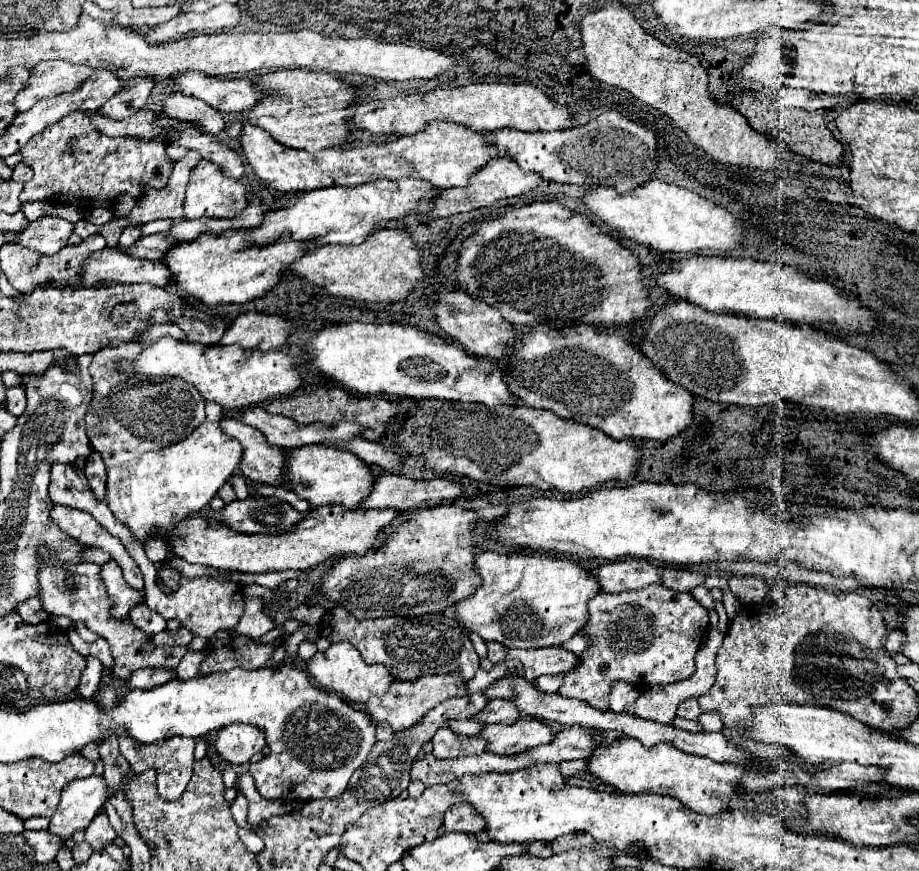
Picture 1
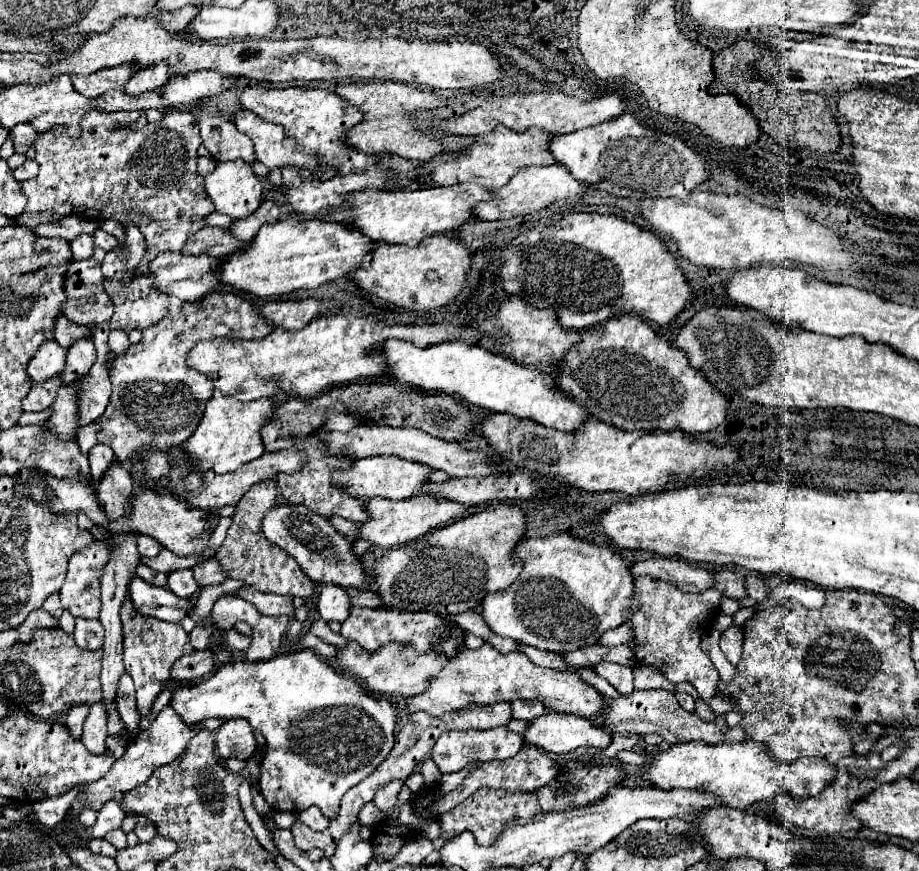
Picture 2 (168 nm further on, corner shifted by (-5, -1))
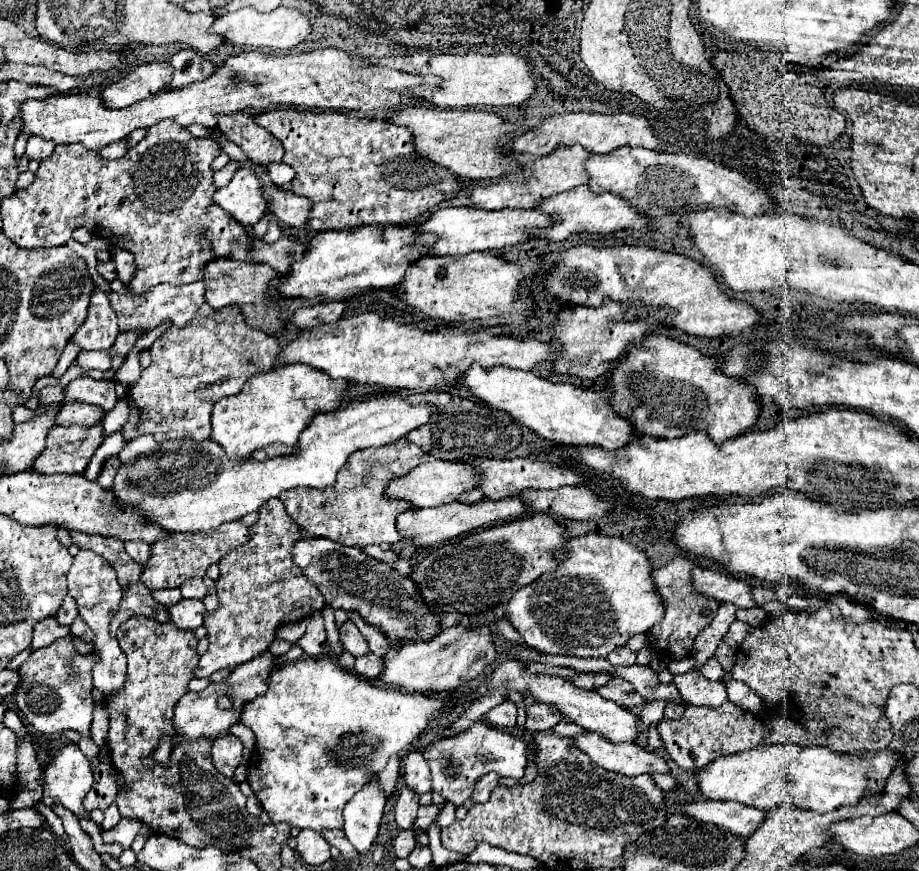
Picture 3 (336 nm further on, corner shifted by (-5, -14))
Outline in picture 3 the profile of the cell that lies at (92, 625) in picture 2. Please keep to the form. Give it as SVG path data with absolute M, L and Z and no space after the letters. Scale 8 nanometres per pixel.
M74 618L72 626L70 626L70 632L72 632L72 634L78 634L80 640L84 640L84 642L92 642L92 640L94 640L94 634L90 632L90 628L88 628L88 626L84 624L84 620L80 620L80 618Z

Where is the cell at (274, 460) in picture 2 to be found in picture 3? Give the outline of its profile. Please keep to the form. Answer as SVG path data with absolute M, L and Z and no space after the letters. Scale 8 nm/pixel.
M382 398L372 402L360 402L350 404L348 410L330 412L330 414L316 414L312 424L300 434L300 450L298 454L290 456L278 456L266 462L258 460L246 460L244 464L232 464L220 452L220 446L212 444L210 440L204 440L200 444L192 444L190 440L166 440L162 444L154 442L154 436L140 436L124 446L124 450L118 454L122 466L116 474L112 492L116 494L118 502L122 504L134 504L142 510L146 520L152 520L166 528L168 532L208 532L218 528L224 522L240 520L244 514L258 512L266 500L278 496L284 490L306 486L306 488L318 488L324 490L334 484L338 470L344 466L346 458L362 448L368 446L384 446L400 440L410 430L418 428L420 424L428 422L428 416L434 412L430 404L408 404L402 398Z

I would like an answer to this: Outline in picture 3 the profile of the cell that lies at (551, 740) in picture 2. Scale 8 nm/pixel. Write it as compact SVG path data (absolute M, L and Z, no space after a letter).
M584 732L572 736L572 748L590 756L592 762L606 770L620 772L624 776L638 776L650 772L668 772L666 760L658 752L648 752L634 742L612 744L596 732Z

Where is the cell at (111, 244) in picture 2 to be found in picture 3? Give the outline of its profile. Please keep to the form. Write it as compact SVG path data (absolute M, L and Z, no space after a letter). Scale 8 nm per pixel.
M114 248L112 250L112 262L116 264L116 274L122 282L130 280L134 274L134 256L122 248Z

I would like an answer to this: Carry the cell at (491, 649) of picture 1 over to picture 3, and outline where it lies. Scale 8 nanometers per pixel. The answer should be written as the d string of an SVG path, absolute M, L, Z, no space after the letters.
M612 678L606 686L600 686L596 688L596 692L600 696L604 696L606 700L612 700L624 708L634 708L634 706L640 706L644 704L646 700L634 690L634 686L622 678Z

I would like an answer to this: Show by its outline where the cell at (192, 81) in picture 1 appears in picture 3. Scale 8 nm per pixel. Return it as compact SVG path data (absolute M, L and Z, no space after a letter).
M268 110L254 116L254 122L276 136L284 146L282 162L296 170L292 180L292 192L312 202L308 214L308 228L314 232L322 230L354 230L372 224L410 224L412 220L434 210L442 200L452 198L460 188L456 174L440 168L438 164L420 162L412 154L412 132L402 126L394 126L386 120L354 118L344 112L312 112L312 110Z

